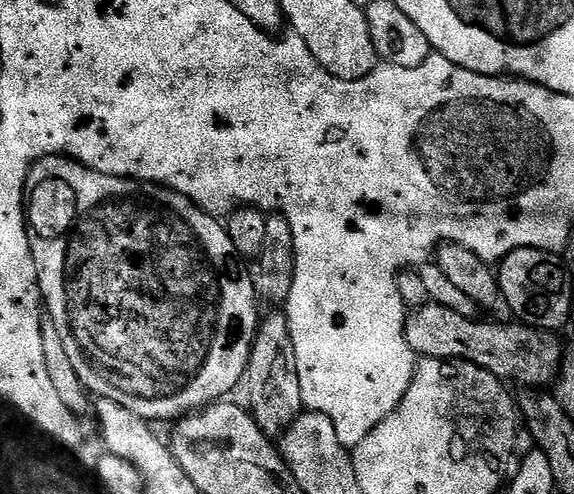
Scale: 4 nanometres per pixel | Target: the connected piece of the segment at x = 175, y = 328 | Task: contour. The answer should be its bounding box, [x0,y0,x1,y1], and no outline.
[26,155,258,422]

